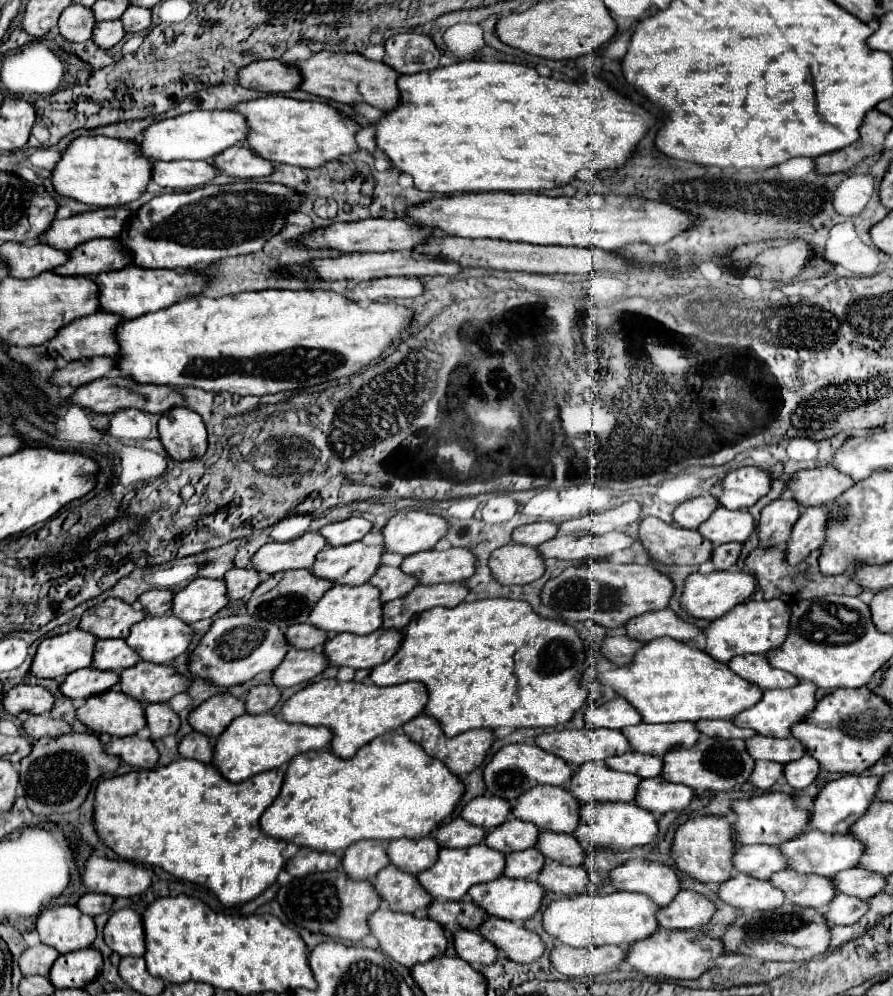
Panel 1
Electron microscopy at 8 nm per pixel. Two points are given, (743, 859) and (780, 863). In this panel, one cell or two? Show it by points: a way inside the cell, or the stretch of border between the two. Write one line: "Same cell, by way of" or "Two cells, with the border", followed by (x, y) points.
Same cell, by way of (751, 860)

